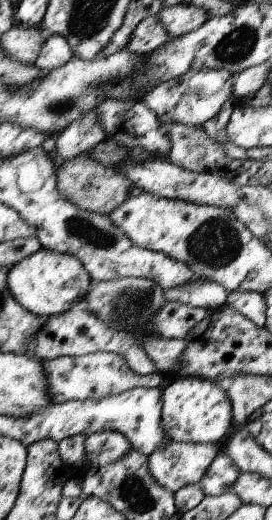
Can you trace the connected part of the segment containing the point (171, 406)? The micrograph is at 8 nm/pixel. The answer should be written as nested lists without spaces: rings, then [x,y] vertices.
[[[178,376],[161,393],[160,423],[163,432],[172,442],[217,445],[231,426],[230,400],[216,382]]]

